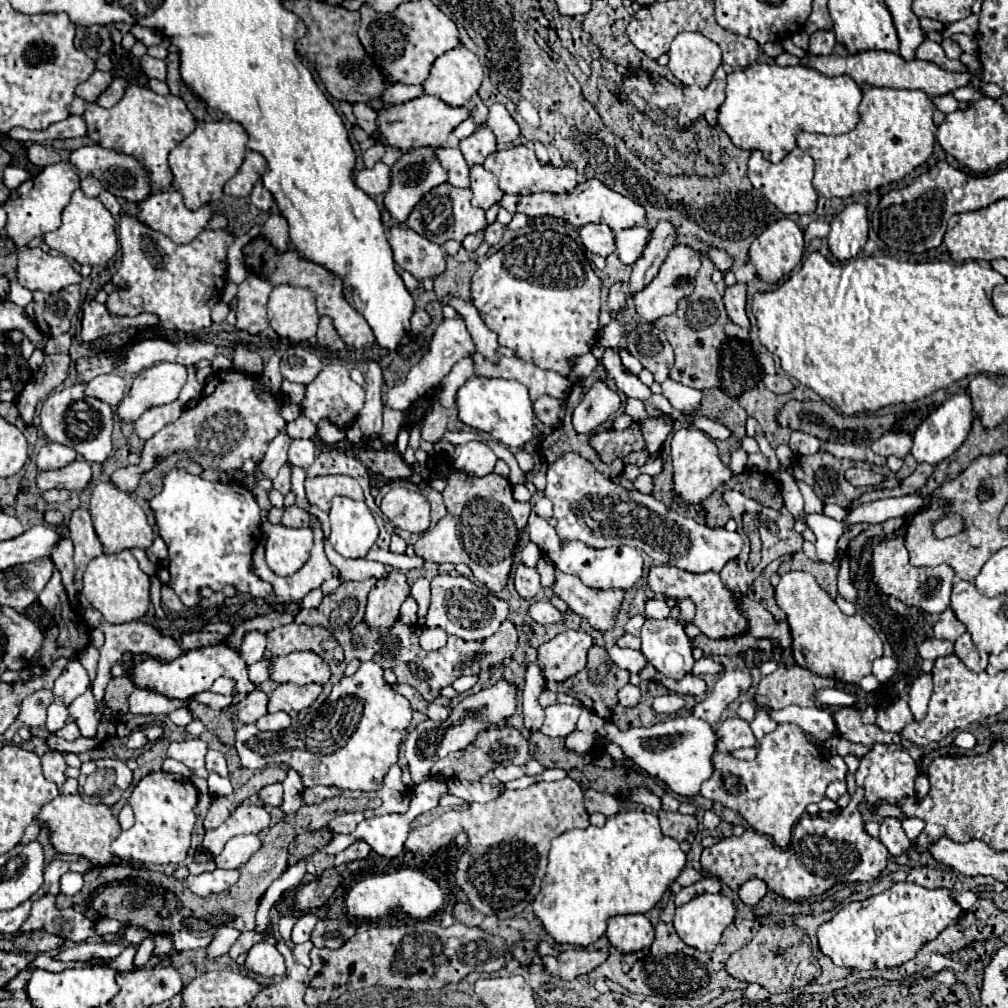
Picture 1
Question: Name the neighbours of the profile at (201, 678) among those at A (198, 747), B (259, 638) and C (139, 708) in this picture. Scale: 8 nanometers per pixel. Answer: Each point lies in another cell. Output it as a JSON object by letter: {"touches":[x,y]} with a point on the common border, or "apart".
{"A":"apart","B":{"touches":[243,658]},"C":{"touches":[161,694]}}

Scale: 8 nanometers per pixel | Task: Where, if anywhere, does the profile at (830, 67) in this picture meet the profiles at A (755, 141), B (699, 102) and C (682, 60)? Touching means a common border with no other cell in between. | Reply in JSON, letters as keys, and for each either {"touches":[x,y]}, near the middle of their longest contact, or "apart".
{"A":{"touches":[832,76]},"B":"apart","C":"apart"}

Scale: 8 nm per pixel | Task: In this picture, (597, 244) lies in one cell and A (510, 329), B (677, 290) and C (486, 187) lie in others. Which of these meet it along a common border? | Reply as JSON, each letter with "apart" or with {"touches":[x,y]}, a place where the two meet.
{"A":{"touches":[582,245]},"B":"apart","C":"apart"}

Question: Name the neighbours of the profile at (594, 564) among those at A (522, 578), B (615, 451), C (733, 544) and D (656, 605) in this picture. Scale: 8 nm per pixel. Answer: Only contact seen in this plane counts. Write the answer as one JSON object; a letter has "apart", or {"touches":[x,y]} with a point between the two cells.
{"A":"apart","B":"apart","C":{"touches":[595,548]},"D":"apart"}

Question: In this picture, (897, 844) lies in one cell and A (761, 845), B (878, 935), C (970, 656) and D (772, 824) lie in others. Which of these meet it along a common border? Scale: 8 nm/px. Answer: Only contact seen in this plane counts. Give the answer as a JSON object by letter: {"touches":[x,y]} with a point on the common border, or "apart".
{"A":{"touches":[885,847]},"B":"apart","C":"apart","D":"apart"}

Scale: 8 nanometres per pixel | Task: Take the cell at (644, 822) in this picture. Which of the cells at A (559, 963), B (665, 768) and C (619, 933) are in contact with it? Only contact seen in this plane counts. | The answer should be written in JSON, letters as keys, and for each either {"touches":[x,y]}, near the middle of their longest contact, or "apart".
{"A":{"touches":[582,946]},"B":"apart","C":{"touches":[621,914]}}

